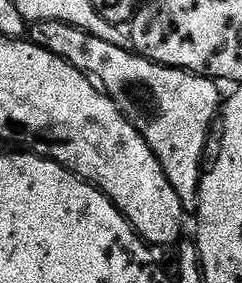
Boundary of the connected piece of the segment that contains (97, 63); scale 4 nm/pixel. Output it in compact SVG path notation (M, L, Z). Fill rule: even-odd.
M51 19L38 21L27 28L27 38L34 45L62 57L70 65L91 77L102 88L104 94L110 96L118 105L118 109L138 129L138 133L150 145L150 149L158 157L170 185L174 185L174 193L186 205L192 205L200 198L200 181L204 163L204 150L208 147L208 134L212 131L212 122L217 122L218 112L222 107L222 95L213 80L192 71L179 71L176 67L167 67L137 55L135 50L118 49L118 45L110 45L110 41L102 41L102 37L94 37L94 33L78 29L66 21Z

